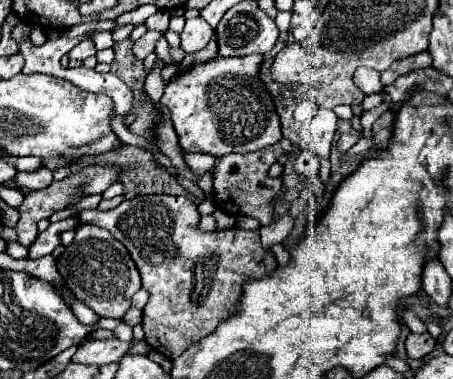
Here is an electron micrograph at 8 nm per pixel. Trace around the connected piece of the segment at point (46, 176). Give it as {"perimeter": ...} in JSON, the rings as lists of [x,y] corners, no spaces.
{"perimeter":[[[40,168],[40,170],[34,170],[34,172],[20,172],[16,176],[16,182],[22,188],[40,190],[40,188],[44,188],[44,186],[48,186],[52,182],[52,170]]]}

